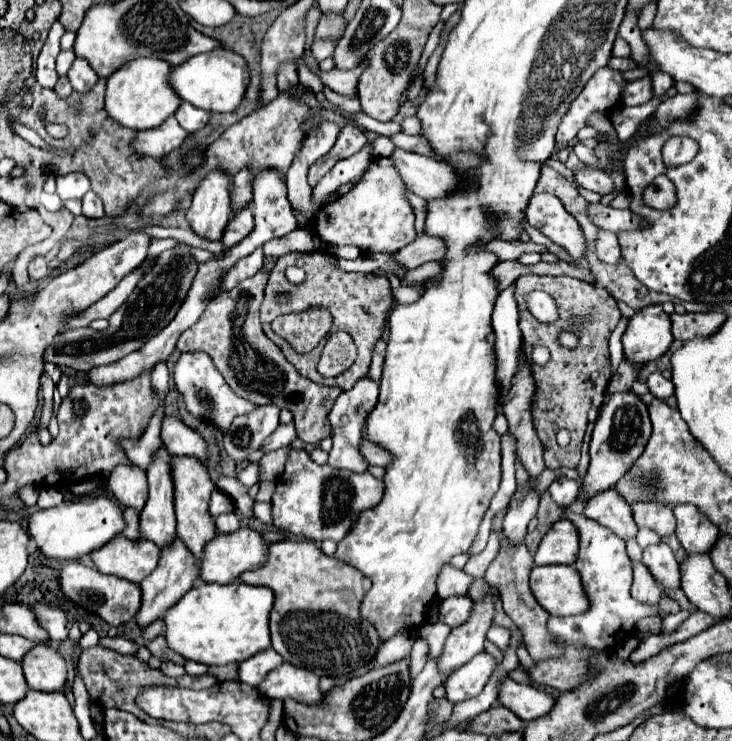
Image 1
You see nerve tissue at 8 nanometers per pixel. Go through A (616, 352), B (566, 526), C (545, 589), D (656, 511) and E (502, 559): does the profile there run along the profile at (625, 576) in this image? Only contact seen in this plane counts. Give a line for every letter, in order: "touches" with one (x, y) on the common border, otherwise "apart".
A: apart
B: touches (578, 538)
C: touches (584, 594)
D: apart
E: touches (552, 642)

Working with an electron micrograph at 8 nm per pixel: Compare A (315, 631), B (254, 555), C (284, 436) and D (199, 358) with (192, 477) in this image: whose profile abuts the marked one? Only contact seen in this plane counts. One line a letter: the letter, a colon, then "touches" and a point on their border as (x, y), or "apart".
A: apart
B: touches (206, 545)
C: apart
D: apart

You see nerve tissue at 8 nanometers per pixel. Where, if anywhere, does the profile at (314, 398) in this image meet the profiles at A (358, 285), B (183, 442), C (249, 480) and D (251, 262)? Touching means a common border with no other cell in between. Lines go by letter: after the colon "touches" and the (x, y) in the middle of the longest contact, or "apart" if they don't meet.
A: touches (281, 350)
B: apart
C: apart
D: touches (241, 281)

